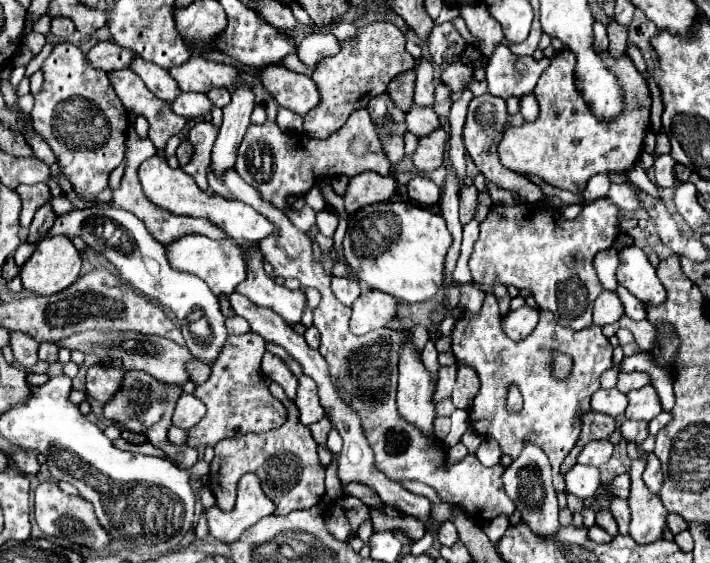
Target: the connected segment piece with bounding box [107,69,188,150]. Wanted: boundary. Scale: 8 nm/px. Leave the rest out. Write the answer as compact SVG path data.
M130 69L109 71L107 76L124 107L148 120L148 138L158 150L166 146L172 134L178 134L186 128L188 120L172 112L170 102L156 98Z

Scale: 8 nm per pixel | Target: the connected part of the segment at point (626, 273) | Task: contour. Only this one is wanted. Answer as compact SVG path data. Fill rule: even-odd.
M628 246L618 252L618 282L628 288L644 306L660 306L666 302L666 290L656 276L656 268L650 264L644 250L638 246Z

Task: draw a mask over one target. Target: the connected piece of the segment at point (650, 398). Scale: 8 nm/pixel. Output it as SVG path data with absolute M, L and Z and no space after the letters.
M652 386L632 390L628 394L628 400L630 400L630 404L628 404L624 416L632 418L632 420L648 420L650 422L654 416L658 416L662 412L660 398Z

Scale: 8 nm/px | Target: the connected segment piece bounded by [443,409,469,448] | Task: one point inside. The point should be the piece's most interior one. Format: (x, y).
(460, 420)

